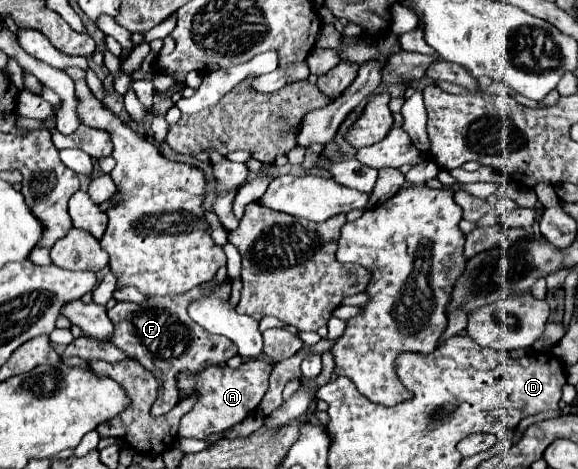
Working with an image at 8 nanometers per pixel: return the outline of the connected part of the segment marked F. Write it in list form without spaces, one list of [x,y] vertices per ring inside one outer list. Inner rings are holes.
[[[225,281],[213,289],[201,289],[195,287],[183,295],[175,297],[153,297],[147,303],[147,309],[137,303],[117,303],[113,309],[109,309],[109,319],[115,323],[115,333],[111,337],[113,345],[117,345],[123,353],[129,355],[129,359],[139,361],[143,367],[151,369],[151,373],[161,381],[157,401],[153,403],[151,415],[161,417],[173,409],[173,405],[179,401],[179,389],[177,389],[177,375],[183,371],[199,371],[209,365],[219,365],[237,355],[237,347],[221,335],[205,333],[201,325],[197,325],[189,313],[187,307],[197,301],[197,297],[217,297],[227,299],[231,295],[231,283]]]

